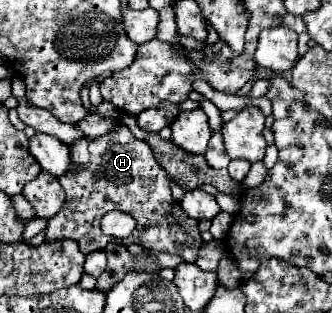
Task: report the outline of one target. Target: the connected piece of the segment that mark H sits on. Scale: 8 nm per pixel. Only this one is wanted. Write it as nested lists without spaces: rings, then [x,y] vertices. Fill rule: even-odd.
[[[125,124],[99,138],[81,138],[73,142],[71,168],[59,176],[59,182],[65,190],[65,206],[49,218],[45,228],[47,240],[71,238],[79,242],[83,254],[105,250],[109,242],[121,242],[123,246],[135,242],[155,254],[177,254],[185,258],[185,262],[197,260],[197,250],[203,244],[197,222],[171,198],[169,174],[157,164],[151,146],[145,140],[135,138]],[[109,210],[131,214],[137,220],[137,228],[123,240],[105,236],[99,222]]]

